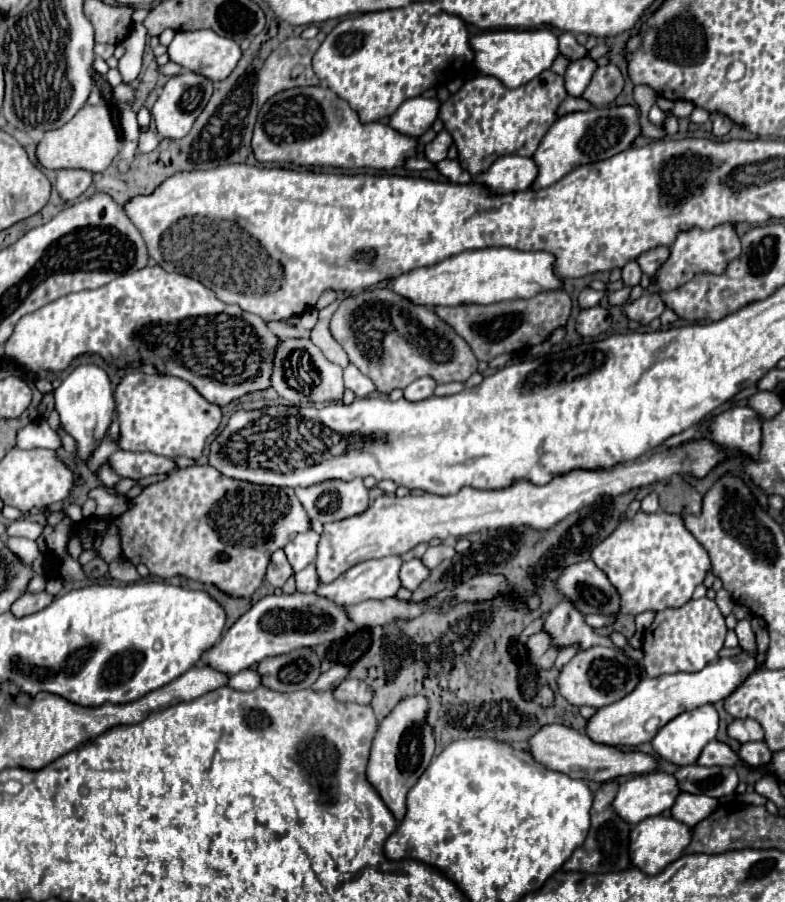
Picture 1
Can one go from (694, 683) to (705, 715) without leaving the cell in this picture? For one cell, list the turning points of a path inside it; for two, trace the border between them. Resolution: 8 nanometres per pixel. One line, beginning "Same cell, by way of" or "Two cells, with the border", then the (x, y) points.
Two cells, with the border (651, 743), (658, 730), (670, 722), (670, 720), (676, 718), (678, 714), (686, 710), (694, 710), (694, 708), (704, 704), (714, 705)

